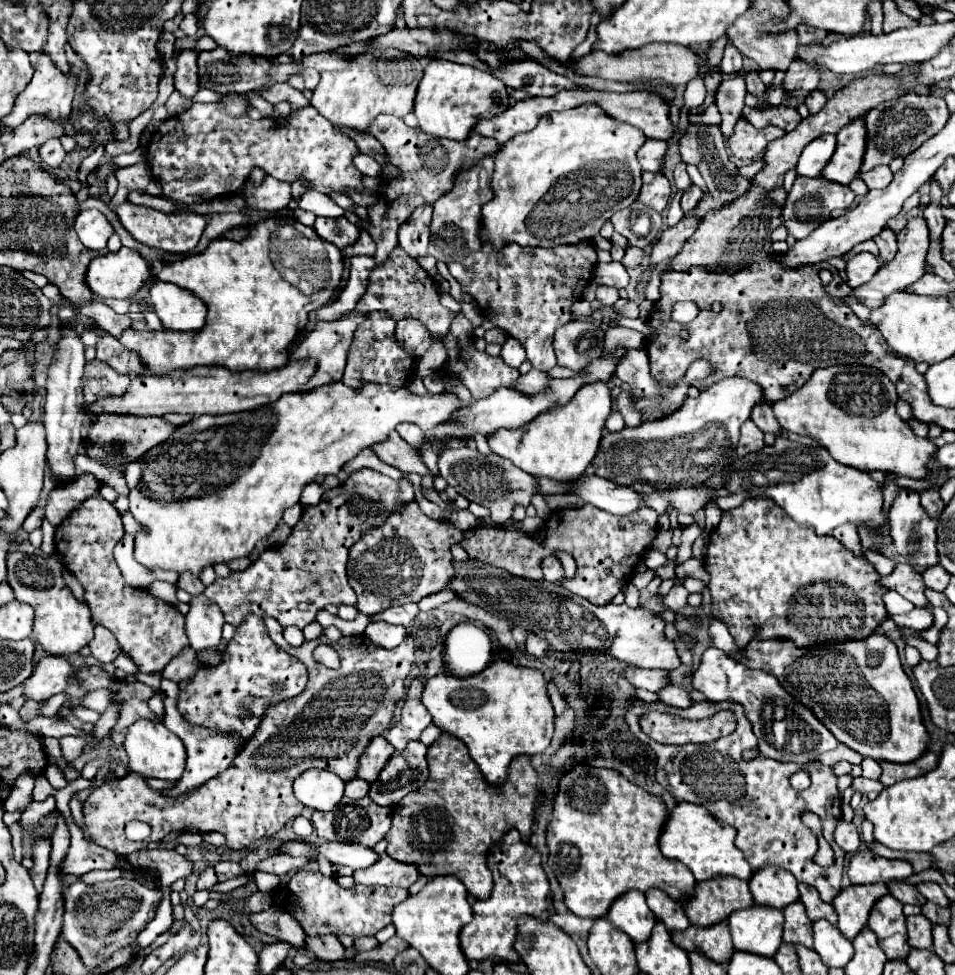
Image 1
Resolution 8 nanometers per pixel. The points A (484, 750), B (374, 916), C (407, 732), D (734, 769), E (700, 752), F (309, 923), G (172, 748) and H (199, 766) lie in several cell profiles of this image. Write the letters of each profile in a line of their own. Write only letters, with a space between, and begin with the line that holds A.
A
B F
C
D E
G
H

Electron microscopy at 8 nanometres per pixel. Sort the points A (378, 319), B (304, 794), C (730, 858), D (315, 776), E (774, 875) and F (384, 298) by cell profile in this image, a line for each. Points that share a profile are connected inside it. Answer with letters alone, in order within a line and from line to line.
A
B D
C
E
F

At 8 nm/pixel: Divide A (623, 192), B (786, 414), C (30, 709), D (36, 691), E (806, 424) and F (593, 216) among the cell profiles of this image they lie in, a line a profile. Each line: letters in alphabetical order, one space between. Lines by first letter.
A F
B E
C
D

